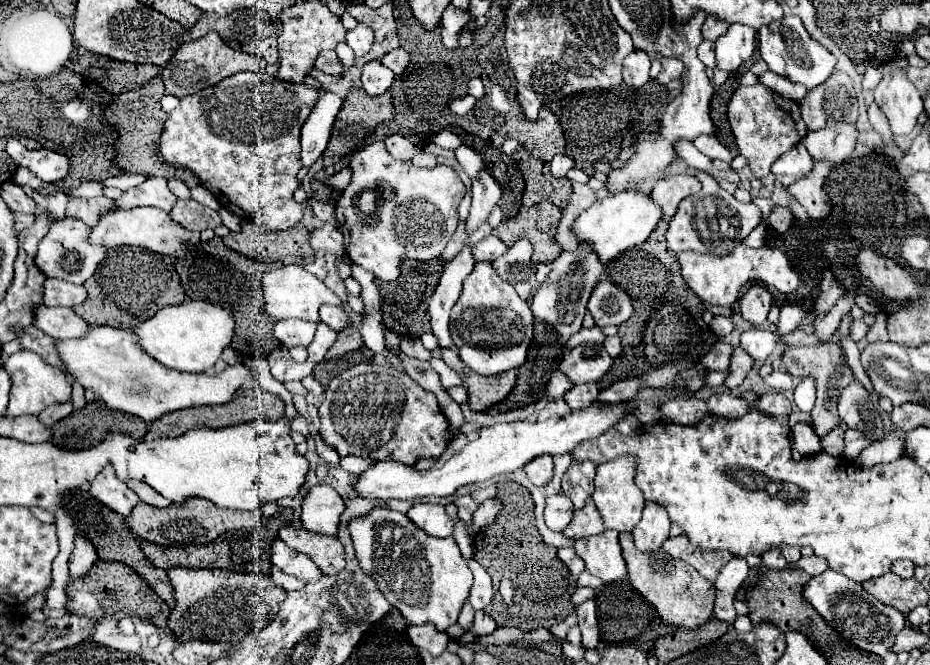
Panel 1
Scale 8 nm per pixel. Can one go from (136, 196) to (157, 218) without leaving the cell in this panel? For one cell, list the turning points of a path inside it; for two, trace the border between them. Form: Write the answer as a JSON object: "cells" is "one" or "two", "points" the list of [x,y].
{"cells":"two","points":[[99,218],[104,218],[108,213],[133,209],[139,206],[152,206],[170,212]]}

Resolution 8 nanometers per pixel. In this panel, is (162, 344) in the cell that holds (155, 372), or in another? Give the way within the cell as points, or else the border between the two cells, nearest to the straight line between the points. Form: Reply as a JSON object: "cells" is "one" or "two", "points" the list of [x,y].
{"cells":"two","points":[[133,332],[133,334],[137,335],[137,342],[142,346],[142,349],[145,349],[149,356],[154,357],[162,365],[176,371],[196,373]]}

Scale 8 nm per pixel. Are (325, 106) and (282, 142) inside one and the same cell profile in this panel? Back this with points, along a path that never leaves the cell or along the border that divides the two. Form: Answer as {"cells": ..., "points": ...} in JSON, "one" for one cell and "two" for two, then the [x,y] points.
{"cells":"two","points":[[303,166],[300,157],[302,152],[300,135],[302,125],[306,122],[319,97],[316,85]]}

